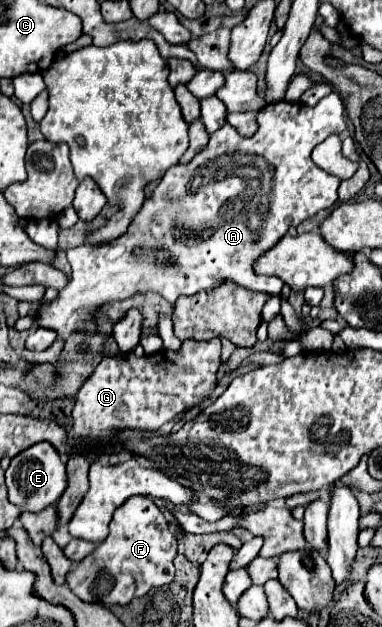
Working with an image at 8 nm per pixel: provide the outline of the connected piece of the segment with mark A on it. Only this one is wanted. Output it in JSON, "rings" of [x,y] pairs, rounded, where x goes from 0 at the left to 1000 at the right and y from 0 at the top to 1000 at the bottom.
{"rings":[[[877,147],[851,153],[825,172],[741,159],[683,172],[673,195],[678,207],[657,220],[631,220],[594,198],[579,201],[579,207],[547,217],[542,236],[510,246],[495,262],[463,262],[437,271],[322,376],[270,392],[217,389],[175,399],[175,415],[191,427],[191,447],[154,466],[144,478],[123,482],[92,498],[97,520],[139,523],[165,542],[175,542],[207,523],[223,526],[228,536],[243,536],[254,517],[241,499],[254,488],[296,478],[327,478],[385,463],[406,463],[437,482],[458,482],[469,472],[505,472],[526,463],[558,463],[558,456],[573,456],[584,447],[610,447],[626,456],[668,466],[730,469],[741,450],[715,440],[673,440],[657,424],[688,402],[730,386],[757,360],[783,360],[809,344],[830,341],[835,335],[861,335],[882,322],[887,284],[830,268],[814,255],[814,239],[856,217],[887,214],[908,204],[903,169]]]}

